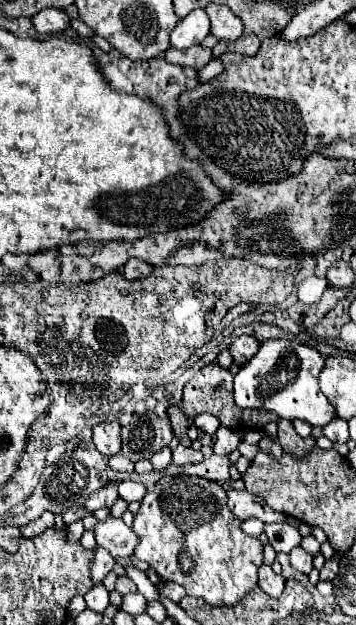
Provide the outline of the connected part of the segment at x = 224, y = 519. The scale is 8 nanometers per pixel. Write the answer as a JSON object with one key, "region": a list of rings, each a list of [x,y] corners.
{"region":[[[164,475],[140,501],[132,529],[140,539],[134,555],[146,561],[164,581],[182,585],[190,597],[200,597],[212,607],[236,605],[256,587],[256,571],[262,565],[262,543],[258,537],[250,537],[240,529],[240,519],[226,505],[226,491],[214,481],[188,475]]]}

